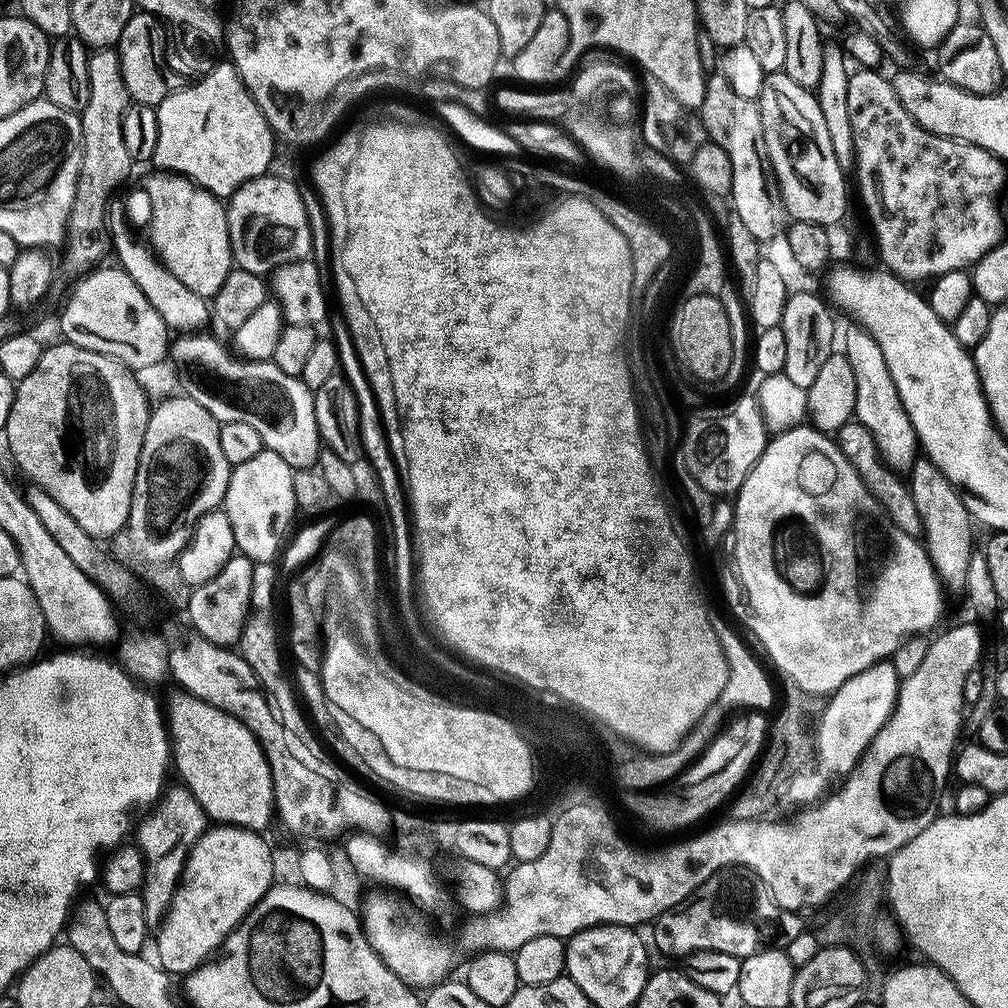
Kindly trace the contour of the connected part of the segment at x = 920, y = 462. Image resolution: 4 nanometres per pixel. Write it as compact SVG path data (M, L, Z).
M917 458L912 464L906 476L906 485L912 491L914 506L918 506L918 518L922 529L922 543L924 551L928 553L928 561L938 577L939 583L946 589L964 586L967 582L967 571L970 567L970 560L974 551L972 545L972 524L973 517L968 514L968 507L964 504L964 496L949 482L946 474L938 470L938 466L927 458Z

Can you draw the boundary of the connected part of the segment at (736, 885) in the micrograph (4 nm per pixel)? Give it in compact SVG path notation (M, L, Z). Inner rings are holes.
M733 866L720 868L705 880L694 895L679 908L656 917L651 943L660 952L683 958L698 950L718 950L722 954L741 958L759 952L762 948L787 949L806 924L794 912L786 912L772 897L772 891L749 868Z

